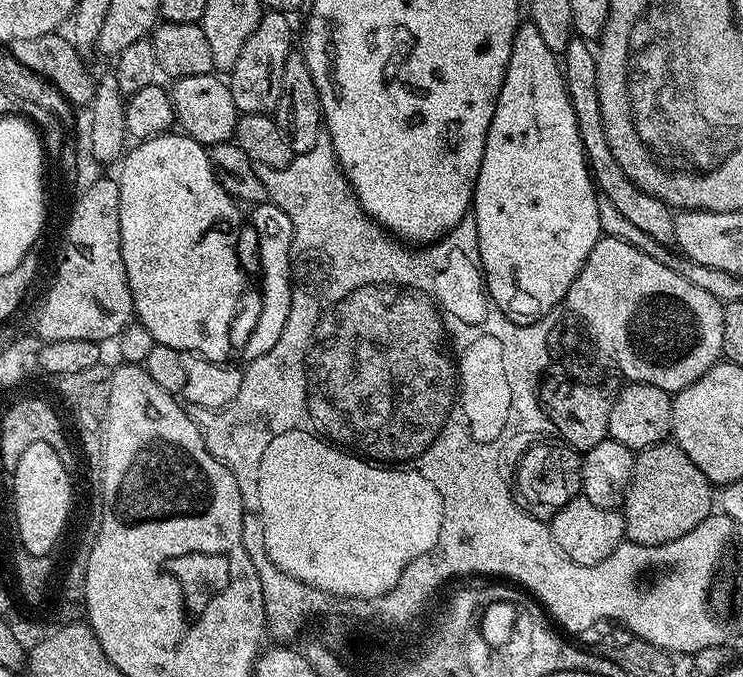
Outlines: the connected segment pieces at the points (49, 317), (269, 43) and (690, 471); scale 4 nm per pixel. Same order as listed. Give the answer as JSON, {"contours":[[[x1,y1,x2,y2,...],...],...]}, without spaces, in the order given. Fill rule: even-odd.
{"contours":[[[115,179,96,180,88,184,87,195,80,201,68,237,68,253,60,270,59,280,51,294,42,298,40,323,35,331,41,341,62,340,65,337,87,337,105,342,119,337,120,331,133,319,132,291,126,278,120,237,120,185]],[[265,11,254,34,250,34,246,46,242,46,242,54,238,54,238,62,234,62,230,73,230,87,237,113,275,113,282,94,282,66,294,48,292,24,288,20,291,19,283,12]],[[675,442,655,444,639,449,630,478,630,486,624,495,622,515,626,536,632,544,665,544,690,534,698,522,713,515,711,498,713,484,686,458,686,454]]]}

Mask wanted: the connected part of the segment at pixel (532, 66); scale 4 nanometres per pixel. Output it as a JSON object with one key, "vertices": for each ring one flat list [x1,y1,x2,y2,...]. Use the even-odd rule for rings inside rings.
{"vertices":[[530,22,521,23,514,34,510,66,506,66,506,78,502,82,502,90,498,94,498,102,494,110,494,118,490,122,490,130,486,134,482,166,478,170,478,182,476,183,476,192,472,196,471,206,478,230,476,241,480,251,480,266,484,270,484,282,489,297,508,316,532,322,537,318,547,317,553,308,563,305,574,278,578,278,586,258,590,258,590,250,594,250,596,243,601,240,598,188,597,185,596,188,592,185,592,176,588,173,588,160,590,160,590,156,584,151,584,142,578,128,576,111,568,97,568,85,564,83,561,61,558,59,557,53,552,52,550,46,546,46,542,34,538,34,538,26,534,26]]}

